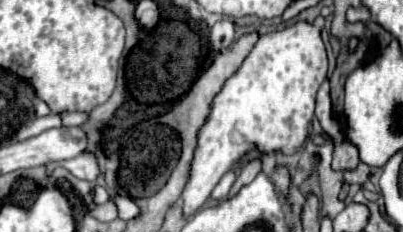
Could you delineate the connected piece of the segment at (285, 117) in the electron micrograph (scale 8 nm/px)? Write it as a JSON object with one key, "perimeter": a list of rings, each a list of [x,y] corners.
{"perimeter":[[[324,17],[310,21],[296,21],[290,27],[284,27],[280,31],[270,31],[258,39],[254,49],[248,53],[244,63],[238,67],[238,71],[224,83],[216,99],[212,101],[210,115],[198,131],[198,147],[194,151],[190,177],[184,187],[182,199],[184,199],[184,215],[194,215],[210,197],[216,183],[232,171],[240,159],[258,149],[260,153],[284,153],[292,155],[300,151],[308,139],[310,123],[314,119],[316,109],[316,91],[320,89],[320,83],[324,83],[328,75],[328,55],[322,41],[322,29],[324,29]]]}

